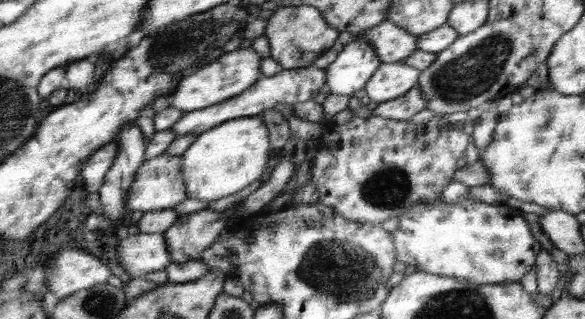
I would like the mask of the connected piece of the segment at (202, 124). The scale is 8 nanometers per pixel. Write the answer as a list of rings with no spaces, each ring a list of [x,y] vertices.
[[[312,64],[310,67],[283,69],[275,75],[258,79],[256,84],[250,86],[248,90],[244,90],[239,96],[200,110],[186,111],[184,116],[172,128],[168,129],[172,129],[176,136],[188,133],[198,135],[233,118],[254,116],[262,110],[272,110],[276,108],[277,104],[294,105],[307,102],[316,96],[322,88],[326,89],[326,66],[316,67],[315,64]]]

